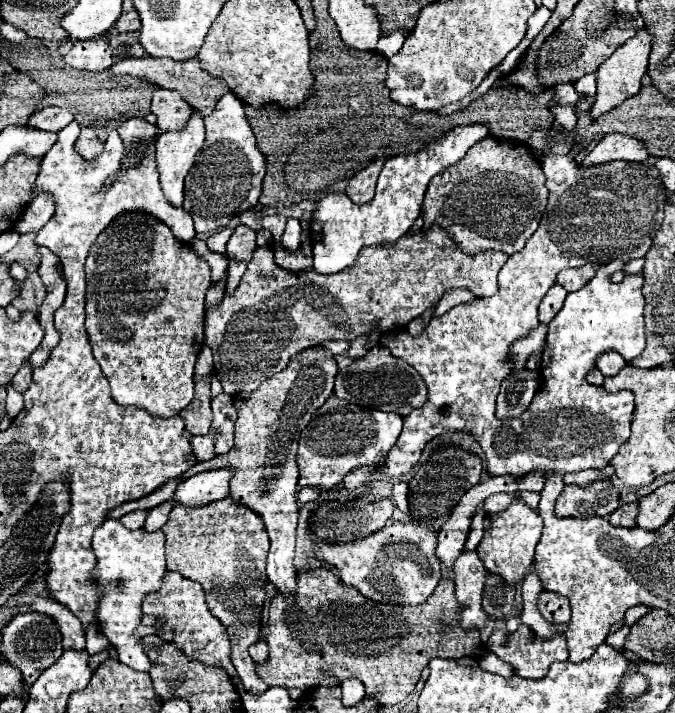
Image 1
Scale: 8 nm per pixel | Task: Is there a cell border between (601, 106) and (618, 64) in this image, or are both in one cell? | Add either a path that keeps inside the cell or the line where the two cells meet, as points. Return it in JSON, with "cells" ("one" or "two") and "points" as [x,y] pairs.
{"cells":"one","points":[[611,86]]}

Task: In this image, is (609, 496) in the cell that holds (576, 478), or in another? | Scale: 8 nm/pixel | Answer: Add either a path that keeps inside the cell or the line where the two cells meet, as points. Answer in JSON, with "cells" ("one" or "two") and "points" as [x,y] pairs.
{"cells":"two","points":[[565,485],[585,486],[591,484],[593,481],[596,480],[607,480],[608,478],[610,478]]}

